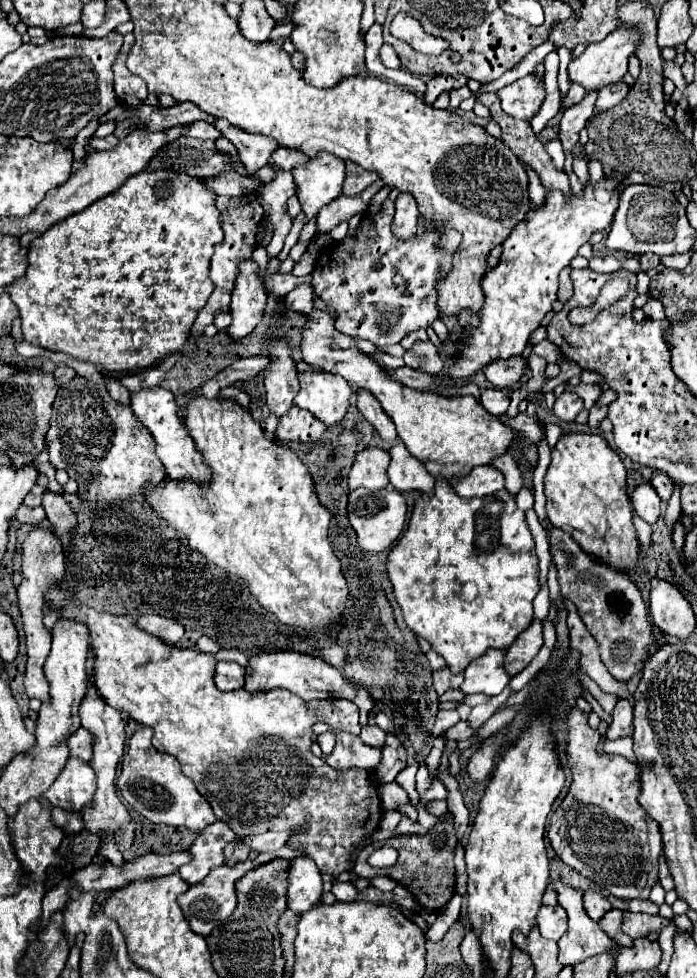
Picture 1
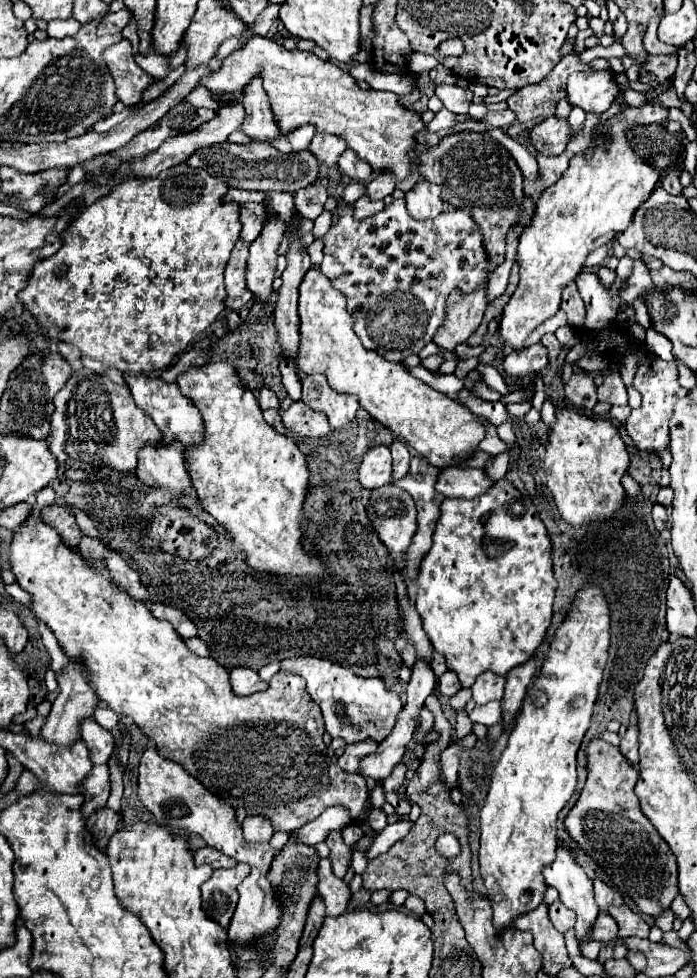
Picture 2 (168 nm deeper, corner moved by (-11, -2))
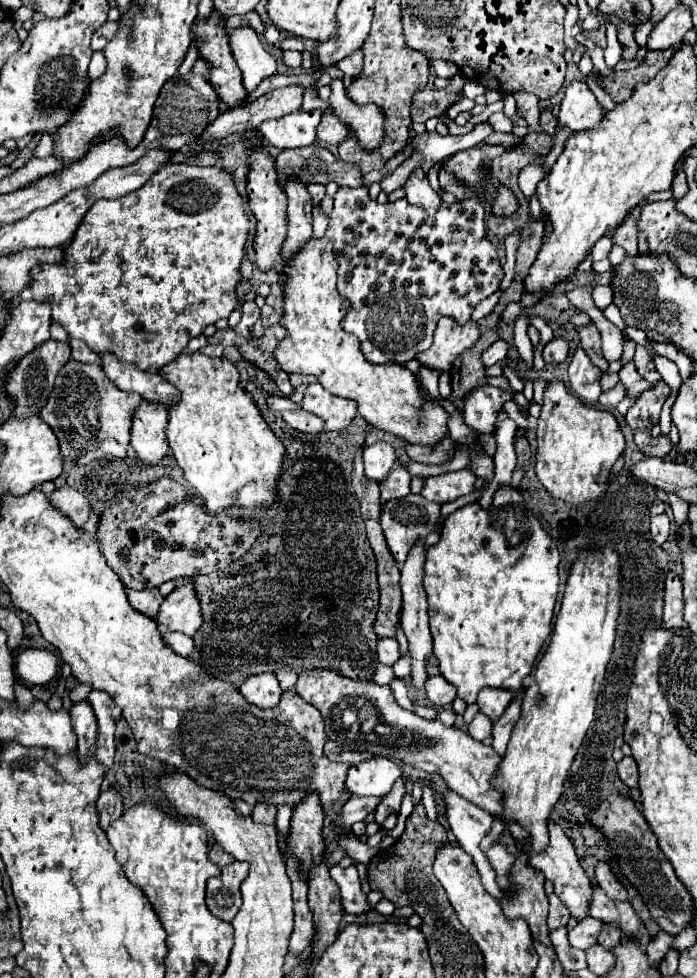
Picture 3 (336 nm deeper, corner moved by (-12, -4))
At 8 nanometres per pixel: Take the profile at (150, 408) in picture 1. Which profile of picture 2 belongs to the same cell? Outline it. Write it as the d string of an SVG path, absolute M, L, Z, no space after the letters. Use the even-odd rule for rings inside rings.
M125 375L125 381L127 381L127 387L129 387L137 407L145 409L145 413L149 413L149 417L161 429L167 443L181 441L185 447L193 447L193 445L201 443L201 437L205 433L201 413L197 413L197 407L193 407L193 403L177 389L175 383L165 383L163 379L149 379L143 375L139 375L139 377Z

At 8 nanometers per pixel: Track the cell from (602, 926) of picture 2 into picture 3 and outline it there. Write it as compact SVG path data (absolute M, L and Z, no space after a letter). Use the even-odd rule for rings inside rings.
M594 917L582 919L582 921L578 921L578 925L572 931L568 931L568 941L572 943L574 949L588 949L590 945L596 943L600 929L602 929L600 919L594 919Z

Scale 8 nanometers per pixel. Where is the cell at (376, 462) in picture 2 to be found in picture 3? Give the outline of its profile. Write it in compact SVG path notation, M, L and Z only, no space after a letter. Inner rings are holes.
M378 441L364 449L364 467L366 467L368 479L374 479L380 483L388 475L388 471L394 467L394 463L396 463L396 455L390 443Z

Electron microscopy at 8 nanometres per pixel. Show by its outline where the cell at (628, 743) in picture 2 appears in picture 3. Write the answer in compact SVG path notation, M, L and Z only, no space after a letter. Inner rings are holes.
M624 757L618 763L618 775L630 789L638 789L638 767L634 757Z

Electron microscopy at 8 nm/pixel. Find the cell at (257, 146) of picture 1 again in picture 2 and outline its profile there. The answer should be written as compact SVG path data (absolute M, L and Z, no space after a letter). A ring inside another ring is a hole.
M253 79L249 89L245 89L241 105L245 107L245 121L241 123L241 131L251 137L251 141L273 141L279 135L273 113L269 109L269 99L265 97L265 89L259 79Z

